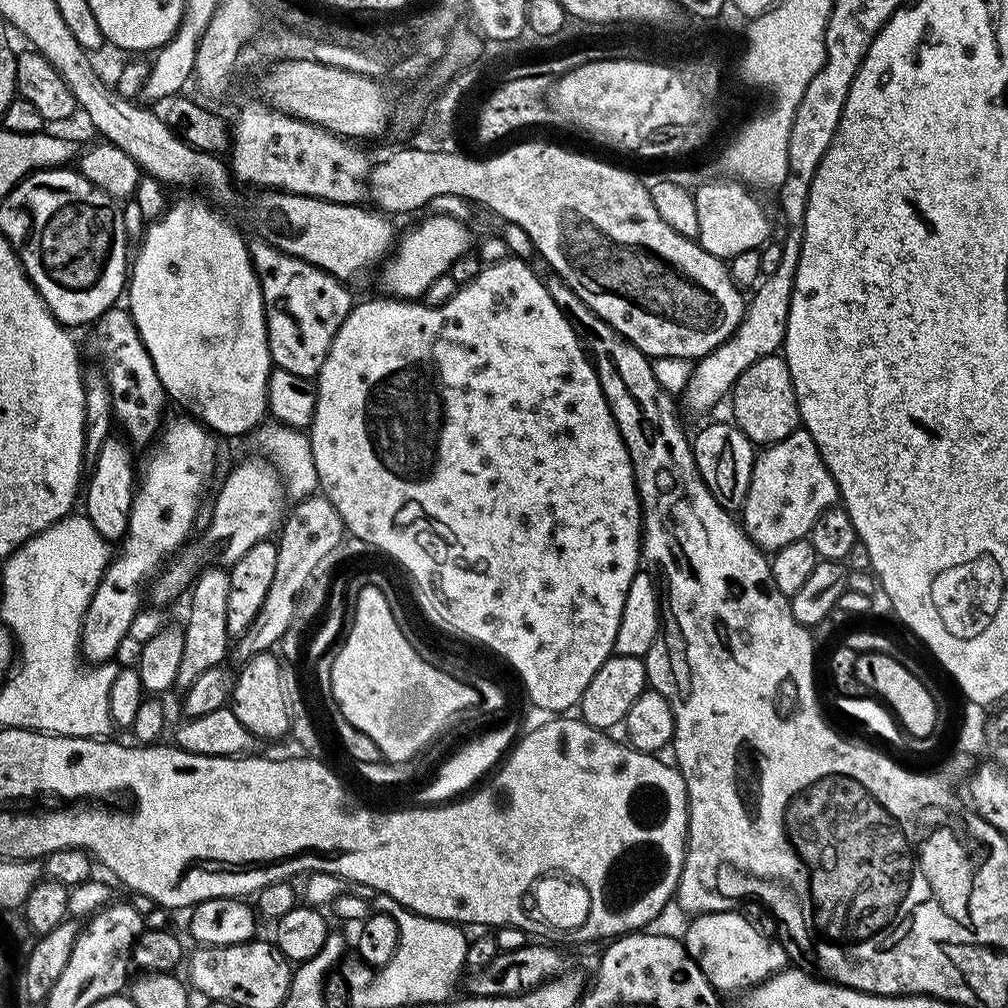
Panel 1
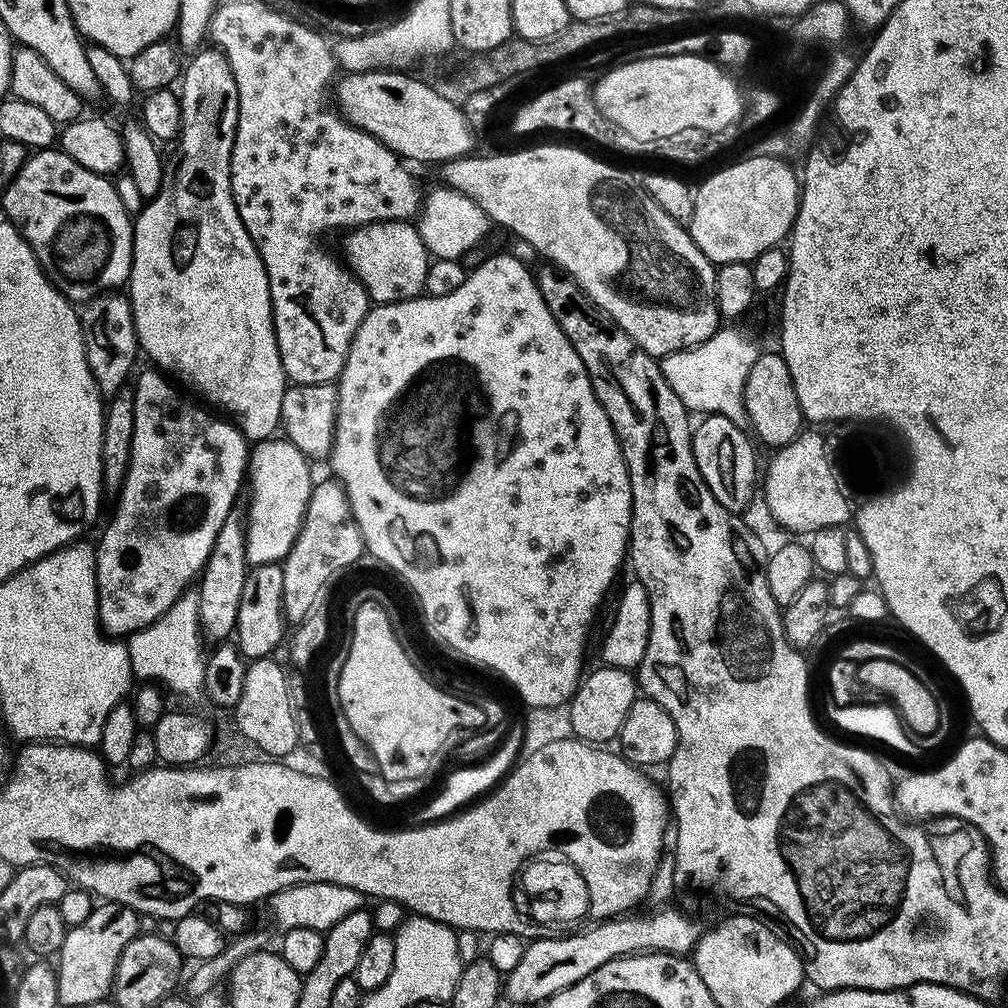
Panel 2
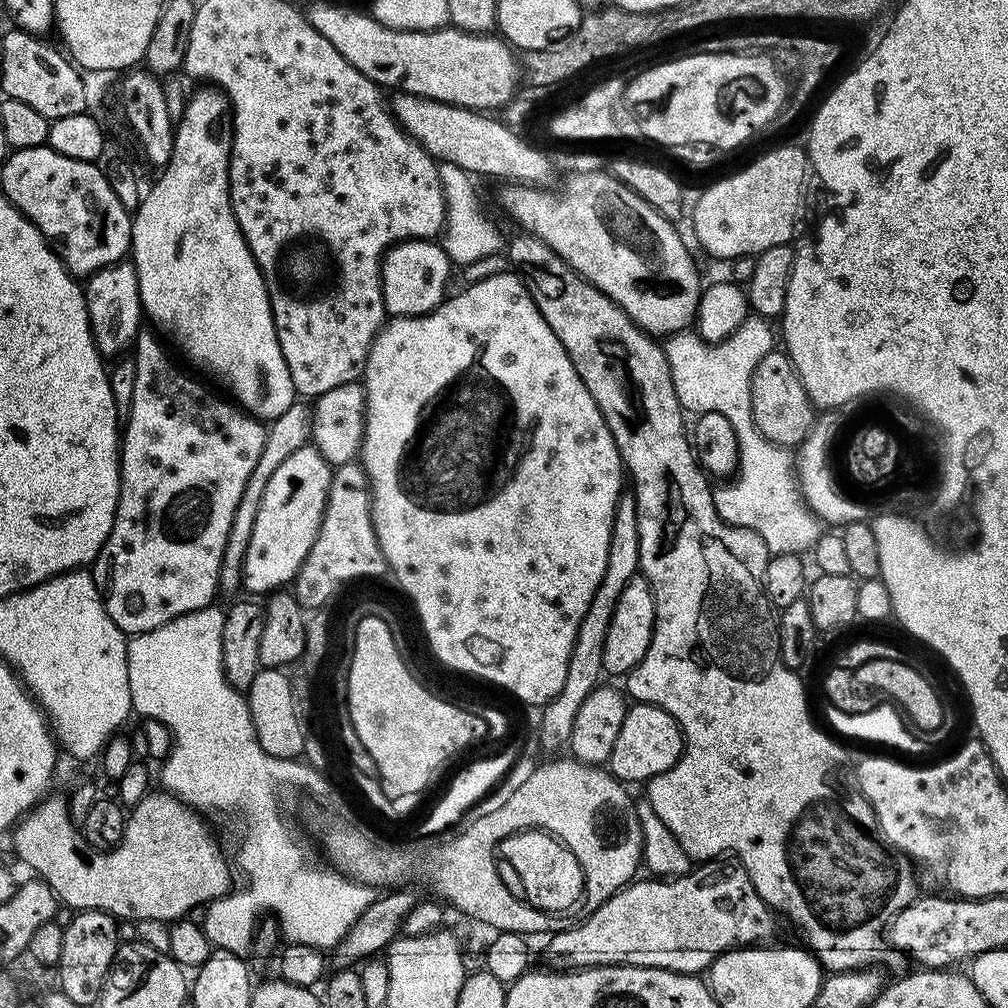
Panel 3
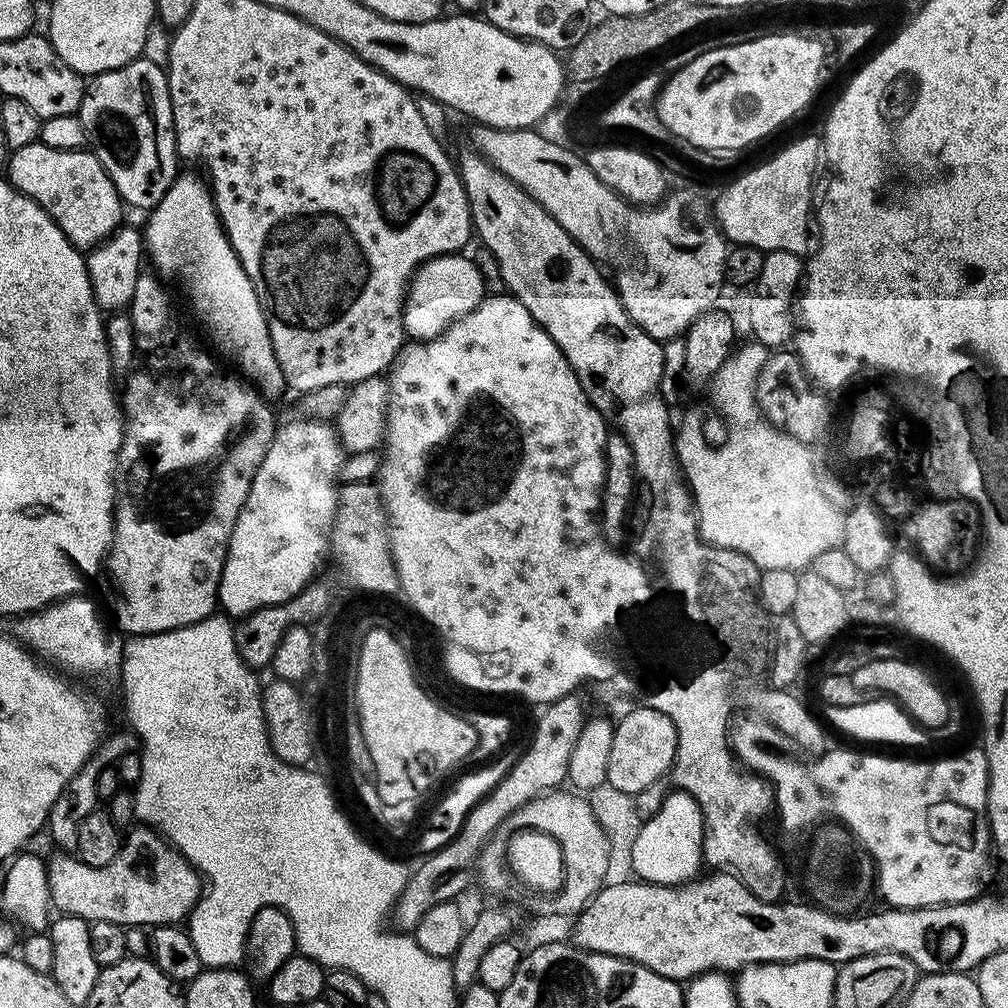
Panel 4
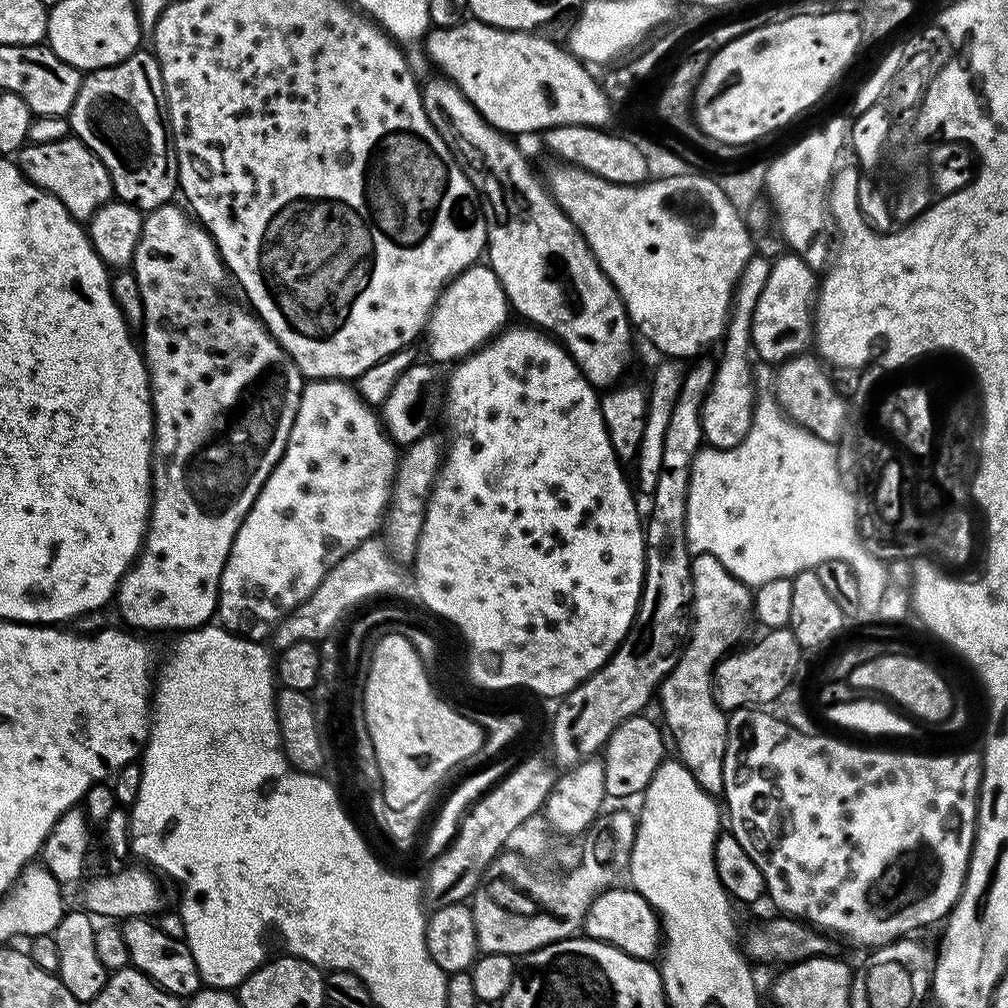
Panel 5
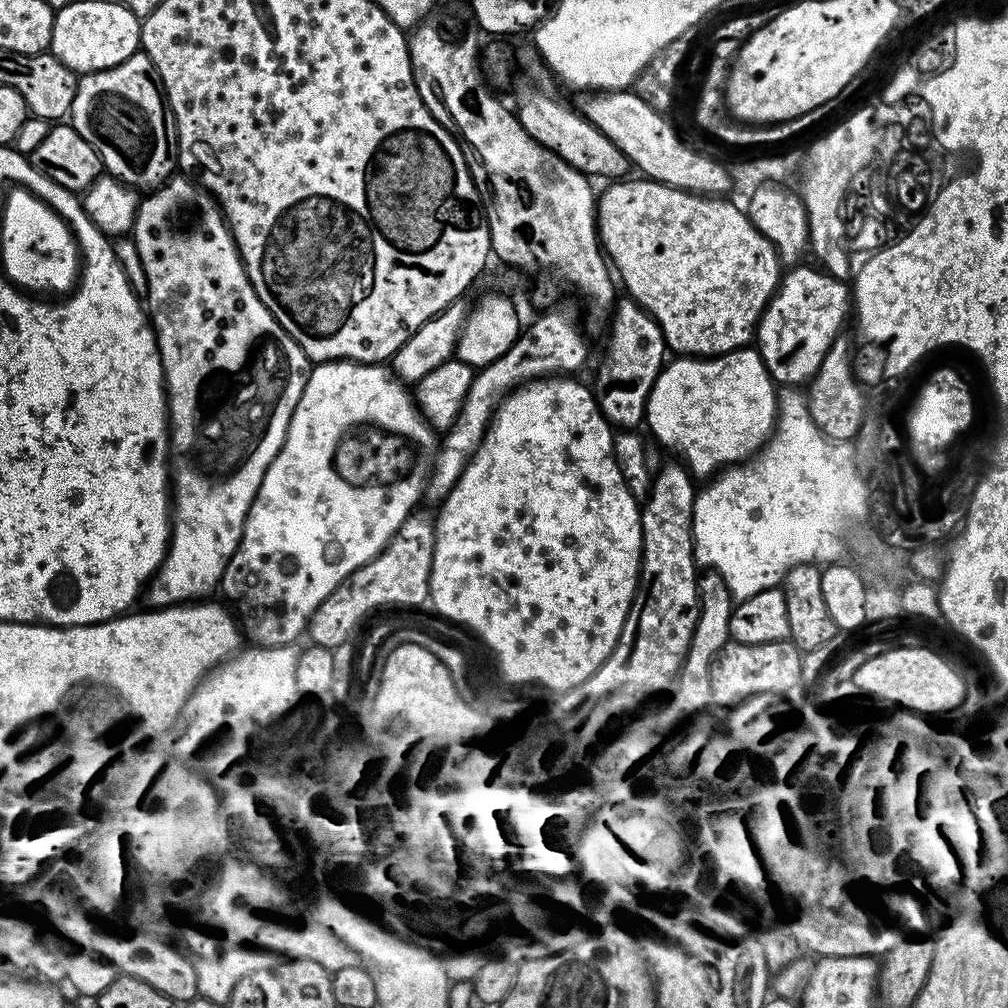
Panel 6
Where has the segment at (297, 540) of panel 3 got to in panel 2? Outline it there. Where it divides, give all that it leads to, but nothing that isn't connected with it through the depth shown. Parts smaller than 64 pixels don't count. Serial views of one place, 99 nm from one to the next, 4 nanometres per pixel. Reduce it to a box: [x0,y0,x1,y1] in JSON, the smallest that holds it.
[246,438,314,565]

